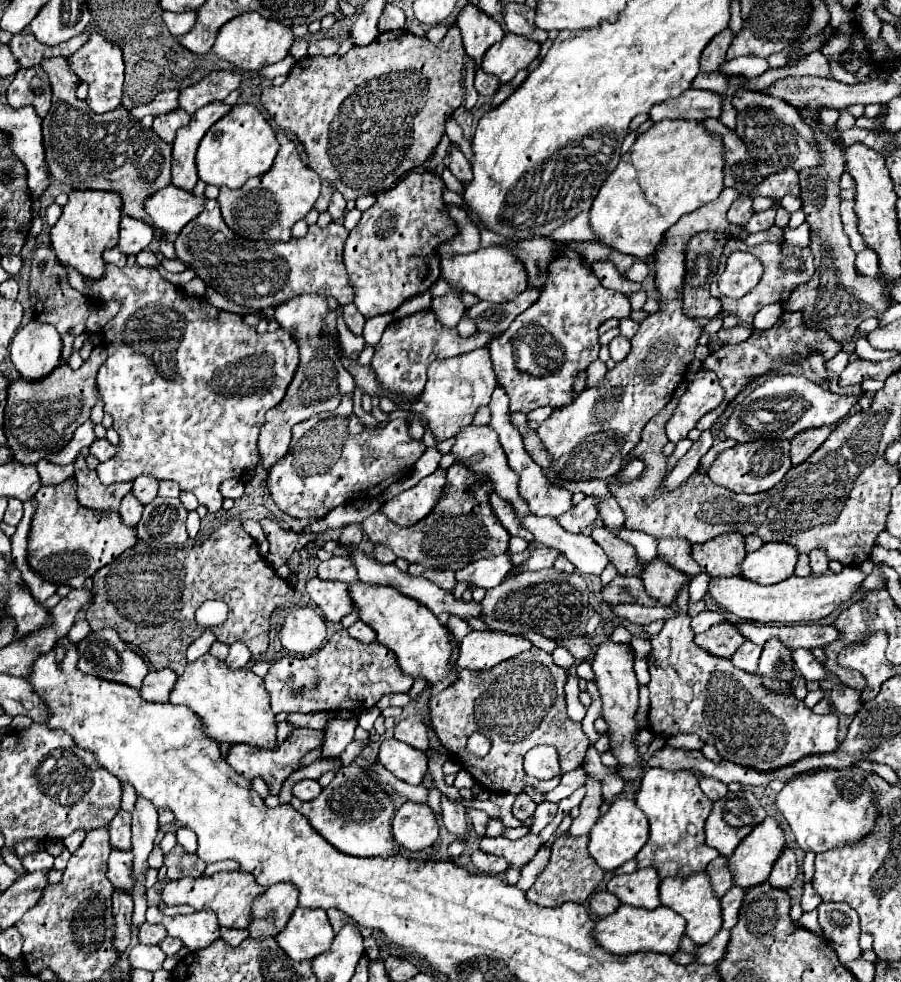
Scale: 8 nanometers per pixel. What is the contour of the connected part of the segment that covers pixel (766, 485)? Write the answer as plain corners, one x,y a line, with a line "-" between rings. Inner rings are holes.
758,439
752,443
738,443
716,455
714,463
708,469
708,477
734,493
762,493
772,489
786,471
792,467
790,463
790,441
780,439

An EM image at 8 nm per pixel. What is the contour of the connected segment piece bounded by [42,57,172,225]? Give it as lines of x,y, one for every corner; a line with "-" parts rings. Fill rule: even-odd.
46,59
42,61
42,69
48,73
52,85
52,107
42,123
50,175
72,189
114,191
122,197
122,211
128,217
152,225
152,219
144,213
144,201
172,181
172,145
156,137
152,129
146,129
124,107
104,115
92,113
86,101
76,97
80,79
70,71
66,59

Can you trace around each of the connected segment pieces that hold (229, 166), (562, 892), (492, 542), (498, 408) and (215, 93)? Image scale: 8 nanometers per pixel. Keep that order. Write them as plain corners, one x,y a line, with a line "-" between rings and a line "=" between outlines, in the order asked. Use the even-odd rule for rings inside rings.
234,105
232,111
224,115
218,123
214,123
210,131
204,135
196,153
196,167
204,183
238,189
250,177
264,175
272,167
276,153
276,133
264,119
264,115
254,105
=
564,833
552,845
550,863
542,871
538,881
532,885
532,889
526,891
526,897
528,901
542,907
560,907
566,901
584,903
600,887
602,879
604,879
604,871
596,865
596,861
588,853
588,835
570,837
=
454,463
448,469
448,485
446,485
446,497
440,501
434,511
424,517
420,523
412,527
398,527
396,523
388,521
382,511
376,511
374,515
366,517
364,531
370,537
370,541
390,547
398,557
406,559
408,563
420,563
432,569
452,569
458,571
464,565
478,561
482,557
492,557
500,553
508,553
508,539
510,535
500,525
496,515
490,507
490,495
494,492
490,485
480,485
476,477
472,477
470,469
464,469
464,465
-
476,483
476,493
468,495
464,487
472,487
=
498,385
492,393
492,401
490,401
490,411
492,411
492,429
500,435
500,443
502,443
502,449
508,457
508,465
512,467
514,473
518,473
520,477
520,497
524,497
524,501
528,501
532,513
536,513
538,517
558,517
562,515
564,511
568,511
572,507
572,493
566,491
564,487
554,487
548,479
544,479
544,473
542,469
530,459
530,455
524,451
524,445
522,445
522,437
520,433
514,429
514,425
510,423
510,411
508,411
508,395
504,393
504,389
=
212,71
208,77
204,77
202,81
198,81
192,87
186,87
180,93
180,107
184,107
184,111
188,111
190,115
212,103
212,101
222,101
228,97
228,93
232,93
234,89
238,89
242,81
242,75
234,73
234,71

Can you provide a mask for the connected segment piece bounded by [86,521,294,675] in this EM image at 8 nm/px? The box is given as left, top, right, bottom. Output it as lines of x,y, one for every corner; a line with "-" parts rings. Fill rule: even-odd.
228,521
218,531
214,531
204,543
194,547
150,547
144,541
138,541
132,549
124,551
120,559
110,565
98,569
92,575
94,597
86,611
88,625
96,631
102,627
112,627
120,633
122,641
136,647
154,669
172,669
176,675
184,673
186,667
186,649
188,645
204,633
204,629
196,623
196,609
208,601
224,601
228,605
228,619
214,627
214,635
220,643
232,645
242,641
248,645
252,655
260,655
268,649
268,623
272,611
290,601
294,589
280,579
274,569
266,563
266,559
258,553
258,543
244,531
238,521

